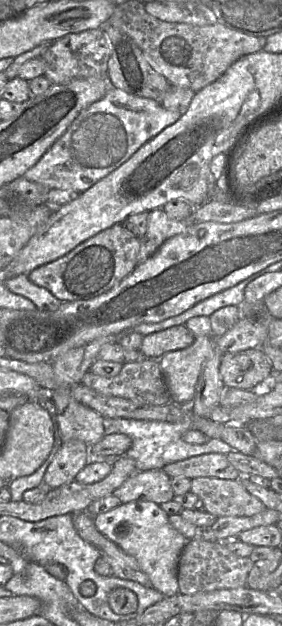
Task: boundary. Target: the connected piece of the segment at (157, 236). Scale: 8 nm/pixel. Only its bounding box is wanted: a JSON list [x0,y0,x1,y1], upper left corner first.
[137,208,191,264]

